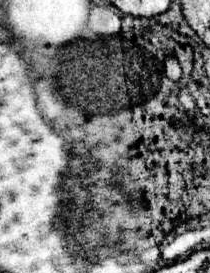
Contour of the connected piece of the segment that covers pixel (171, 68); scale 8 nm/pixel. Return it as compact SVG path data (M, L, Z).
M173 53L165 55L165 73L173 81L177 81L181 77L181 65L179 65L179 61L177 61L177 57Z

